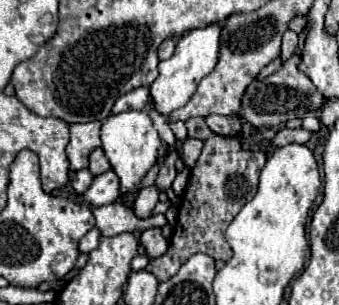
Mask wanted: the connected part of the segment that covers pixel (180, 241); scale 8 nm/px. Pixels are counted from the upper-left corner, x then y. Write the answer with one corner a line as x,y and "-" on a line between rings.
202,117
188,119
186,127
190,137
198,137
198,133
206,133
204,149
190,173
190,183
182,195
168,253
160,255
158,259
152,259
146,267
150,273
156,275
158,281
170,279
178,271
178,267
194,253
206,253
222,261
228,261
232,257
232,249
224,239
224,231
238,215
238,211
256,195
258,177
266,163
264,151
244,151
238,139
212,133

